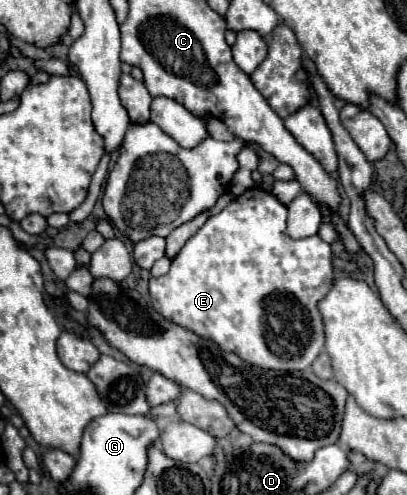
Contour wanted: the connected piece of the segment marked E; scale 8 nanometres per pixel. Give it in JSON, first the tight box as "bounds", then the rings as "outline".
{"bounds":[151,186,333,372],"outline":[[[259,186],[243,192],[187,240],[165,276],[151,278],[153,308],[167,320],[213,340],[225,352],[235,352],[253,366],[289,372],[309,368],[325,344],[317,302],[333,282],[331,246],[319,236],[293,240],[287,236],[286,228],[287,207],[271,192]]]}

